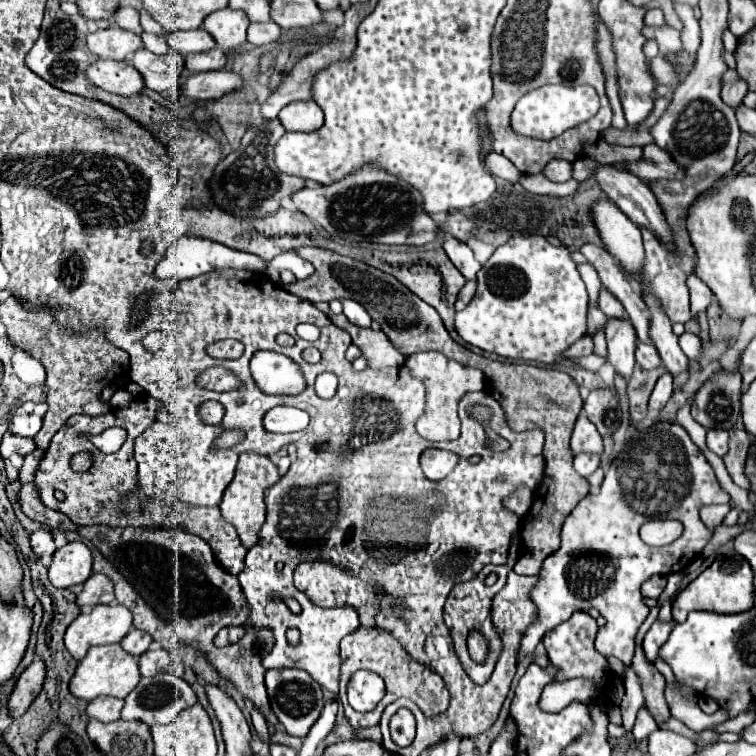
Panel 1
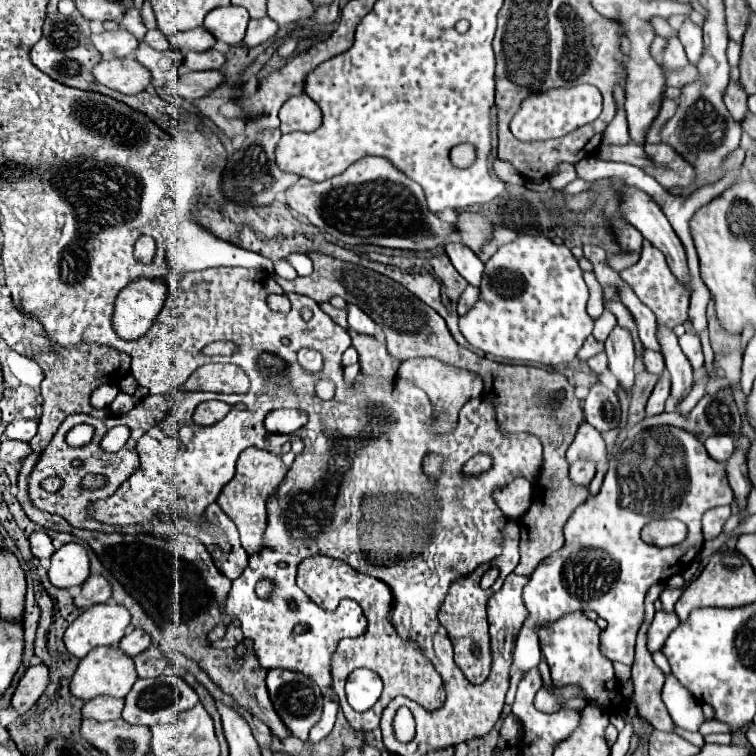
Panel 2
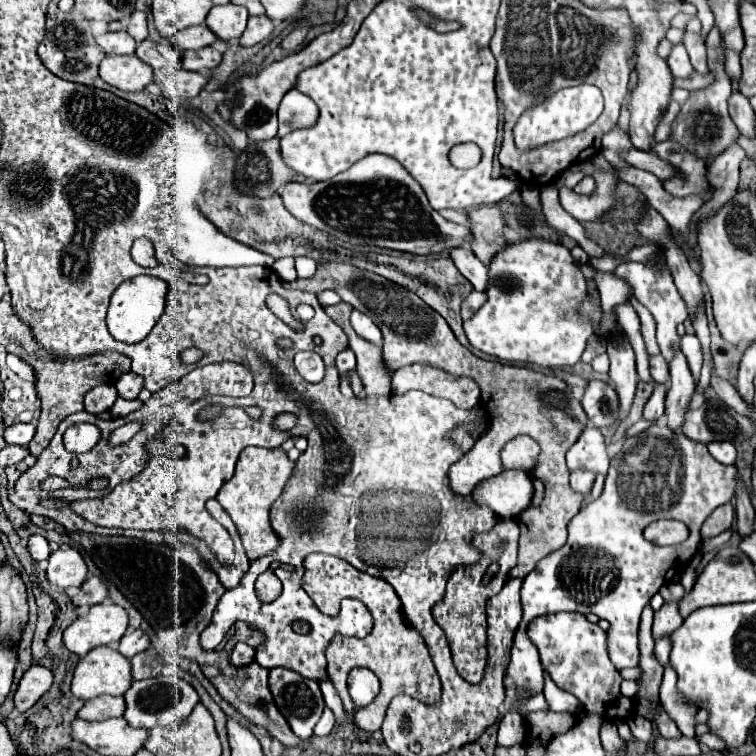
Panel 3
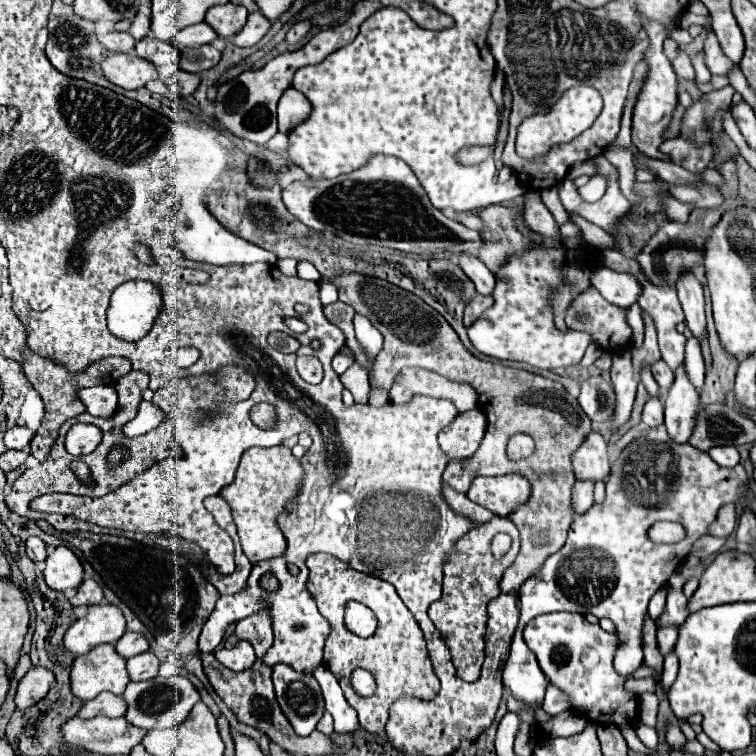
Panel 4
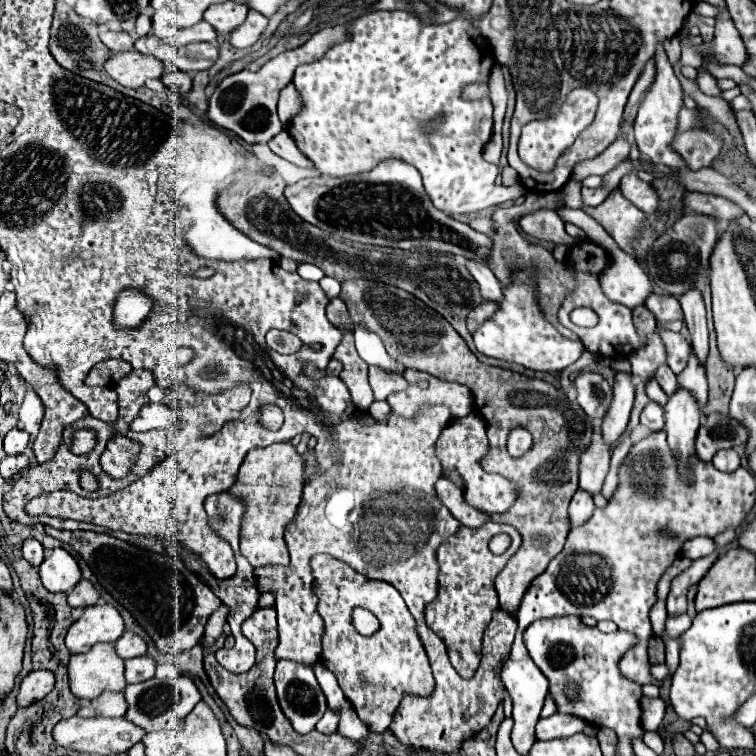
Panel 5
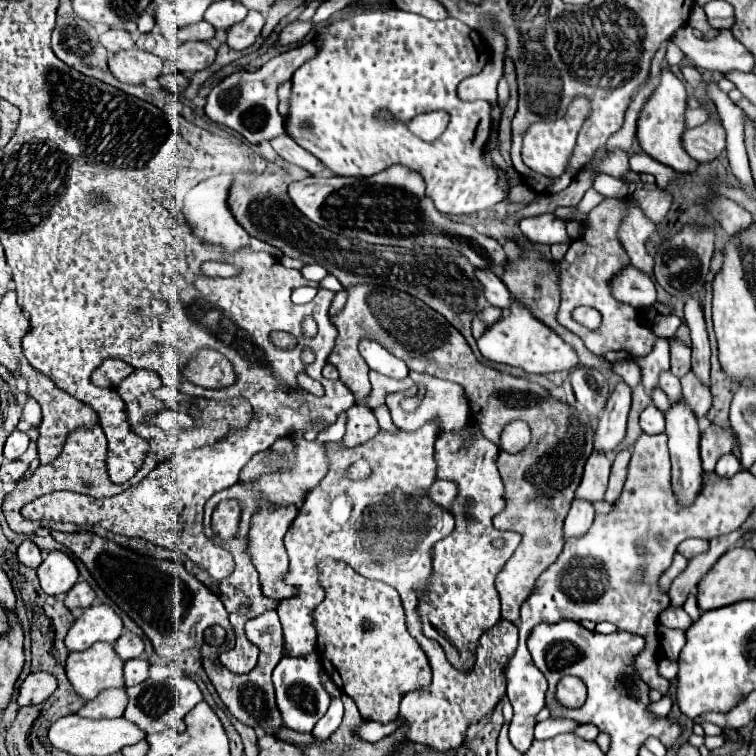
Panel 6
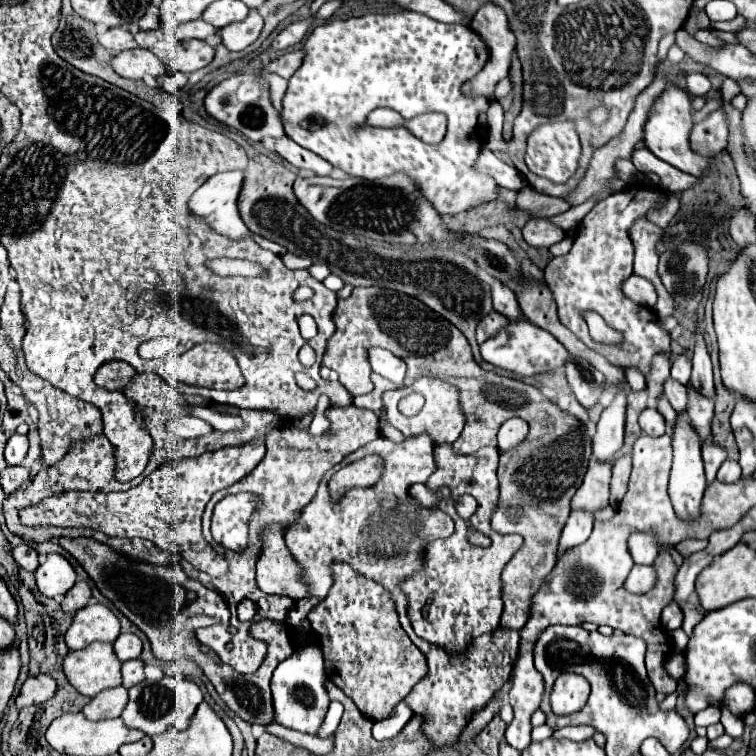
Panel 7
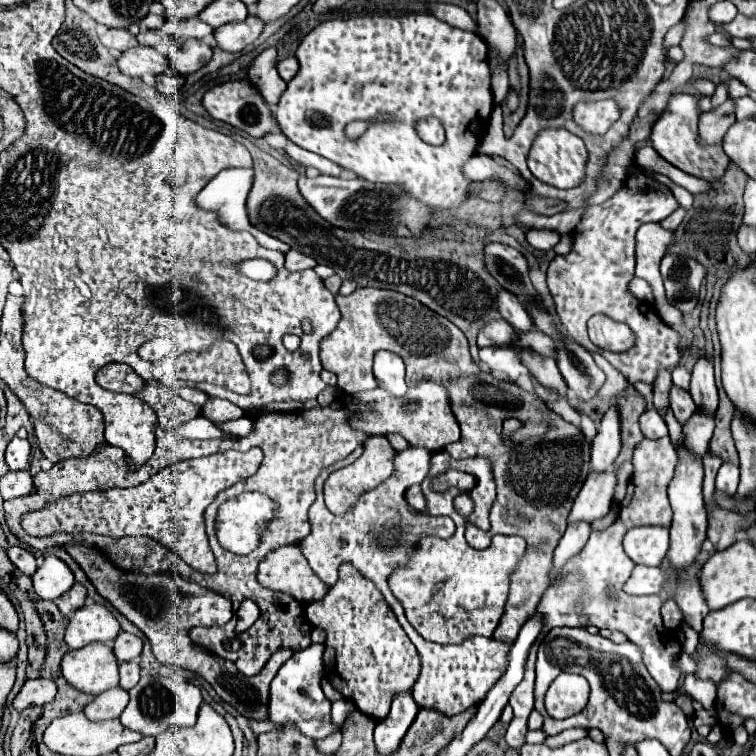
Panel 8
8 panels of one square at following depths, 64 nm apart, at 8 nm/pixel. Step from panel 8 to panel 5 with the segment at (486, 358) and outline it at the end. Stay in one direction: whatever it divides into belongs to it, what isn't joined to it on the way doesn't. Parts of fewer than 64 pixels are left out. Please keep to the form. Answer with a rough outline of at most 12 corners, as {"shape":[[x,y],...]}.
{"shape":[[520,270],[500,310],[472,334],[484,356],[562,372],[582,344],[564,338]]}

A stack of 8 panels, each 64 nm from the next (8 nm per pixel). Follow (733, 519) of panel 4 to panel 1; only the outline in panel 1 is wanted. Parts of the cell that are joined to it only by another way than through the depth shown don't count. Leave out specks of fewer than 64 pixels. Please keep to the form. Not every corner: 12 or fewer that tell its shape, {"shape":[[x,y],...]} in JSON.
{"shape":[[730,504],[704,506],[700,510],[702,522],[708,530],[722,524],[730,512]]}

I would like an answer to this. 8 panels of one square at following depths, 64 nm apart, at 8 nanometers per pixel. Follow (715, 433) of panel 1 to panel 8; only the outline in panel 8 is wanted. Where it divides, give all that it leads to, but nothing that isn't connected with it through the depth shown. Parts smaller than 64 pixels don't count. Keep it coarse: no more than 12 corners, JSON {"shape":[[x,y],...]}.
{"shape":[[722,464],[716,490],[736,494],[740,482],[738,466]]}

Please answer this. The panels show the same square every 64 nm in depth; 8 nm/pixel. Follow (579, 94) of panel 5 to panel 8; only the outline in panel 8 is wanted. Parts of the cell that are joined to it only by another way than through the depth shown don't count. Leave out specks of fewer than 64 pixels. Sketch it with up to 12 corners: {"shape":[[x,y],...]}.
{"shape":[[564,128],[542,130],[528,168],[560,190],[580,186],[588,150]]}

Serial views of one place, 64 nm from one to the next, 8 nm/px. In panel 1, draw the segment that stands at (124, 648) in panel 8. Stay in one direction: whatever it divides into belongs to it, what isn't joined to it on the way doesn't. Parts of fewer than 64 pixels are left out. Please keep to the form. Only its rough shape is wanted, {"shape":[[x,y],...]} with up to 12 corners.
{"shape":[[130,630],[120,646],[140,656],[148,650],[152,636],[144,630]]}

